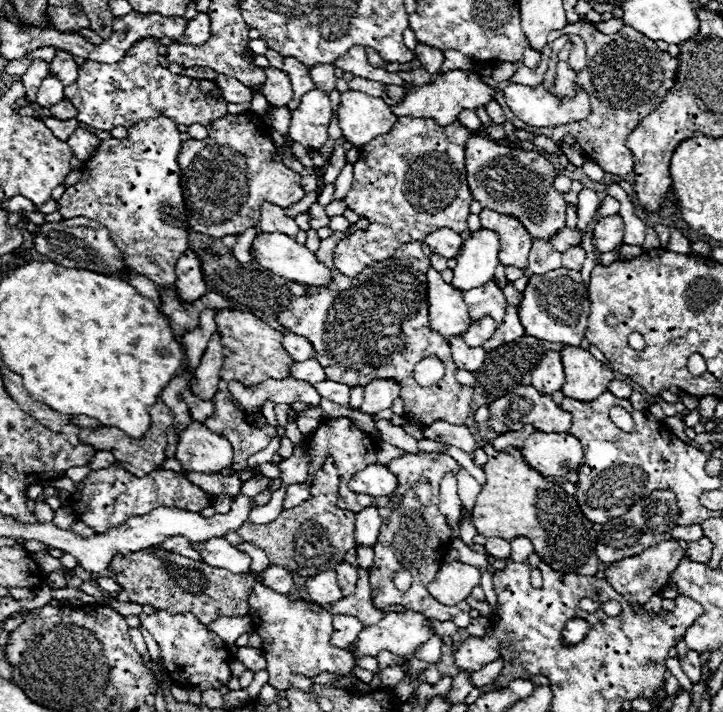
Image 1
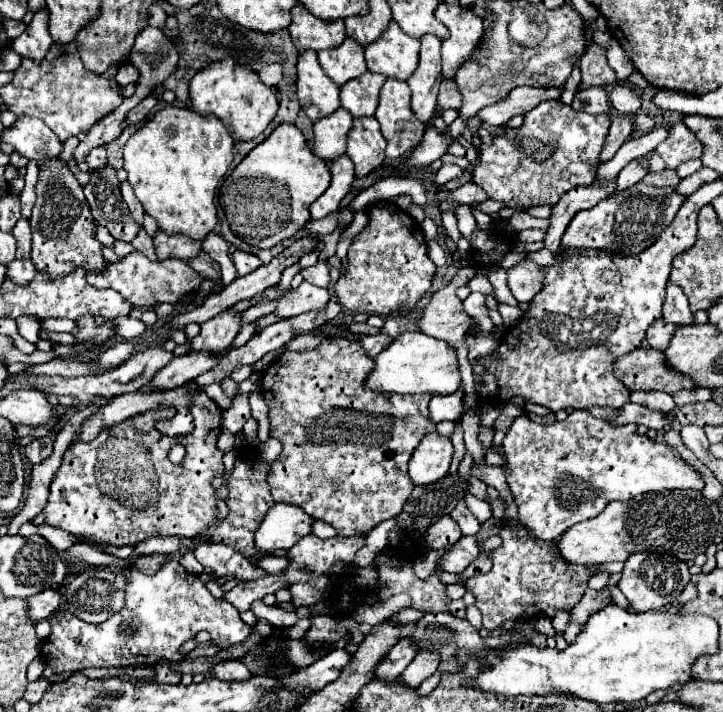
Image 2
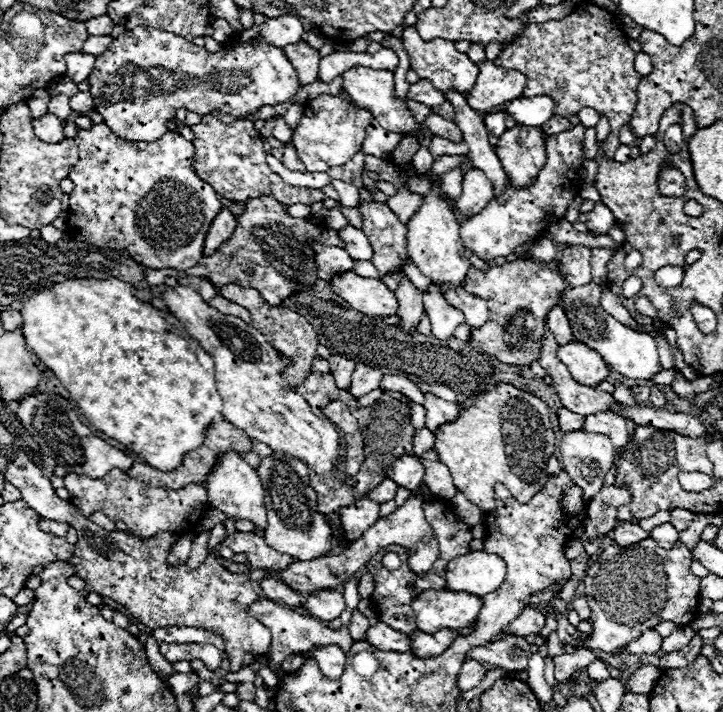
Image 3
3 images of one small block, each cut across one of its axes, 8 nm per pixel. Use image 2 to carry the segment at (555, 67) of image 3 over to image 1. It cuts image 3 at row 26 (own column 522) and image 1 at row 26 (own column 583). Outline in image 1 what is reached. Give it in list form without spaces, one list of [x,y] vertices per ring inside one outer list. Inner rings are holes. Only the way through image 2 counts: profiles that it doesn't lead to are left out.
[[[574,22],[574,24],[566,24],[562,30],[552,31],[547,40],[551,43],[566,34],[578,34],[586,42],[588,64],[582,72],[574,72],[568,65],[567,48],[563,48],[558,54],[556,78],[554,78],[554,86],[550,88],[550,94],[558,98],[572,98],[576,94],[574,86],[578,84],[590,96],[588,118],[552,128],[532,128],[521,120],[516,120],[506,104],[502,104],[504,114],[508,120],[512,120],[516,128],[522,128],[534,136],[544,134],[550,140],[558,142],[566,134],[570,134],[574,136],[578,146],[586,152],[586,156],[594,158],[604,172],[610,172],[614,176],[630,174],[634,168],[634,156],[626,146],[626,138],[632,134],[632,130],[640,124],[644,116],[648,116],[652,110],[660,106],[664,94],[674,86],[678,60],[672,58],[668,52],[662,52],[650,38],[642,36],[630,26],[610,36],[596,30],[592,22]]]

